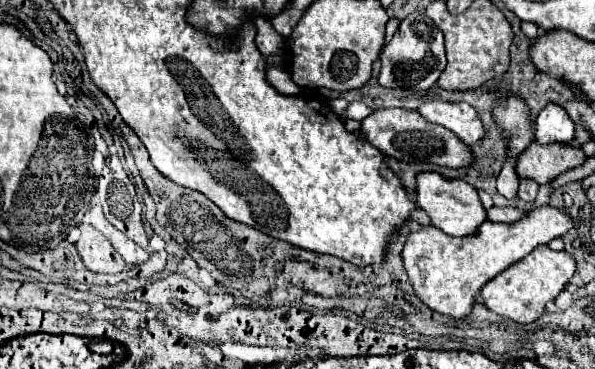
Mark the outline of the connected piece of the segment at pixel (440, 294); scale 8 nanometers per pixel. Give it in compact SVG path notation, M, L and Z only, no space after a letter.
M552 205L532 207L524 213L520 221L514 223L486 221L478 229L478 235L462 239L450 237L434 225L428 225L408 235L402 259L414 293L424 305L442 315L464 319L474 307L474 297L488 281L492 281L498 273L526 257L538 245L544 245L556 237L564 237L572 227L574 221L570 213L564 207Z

